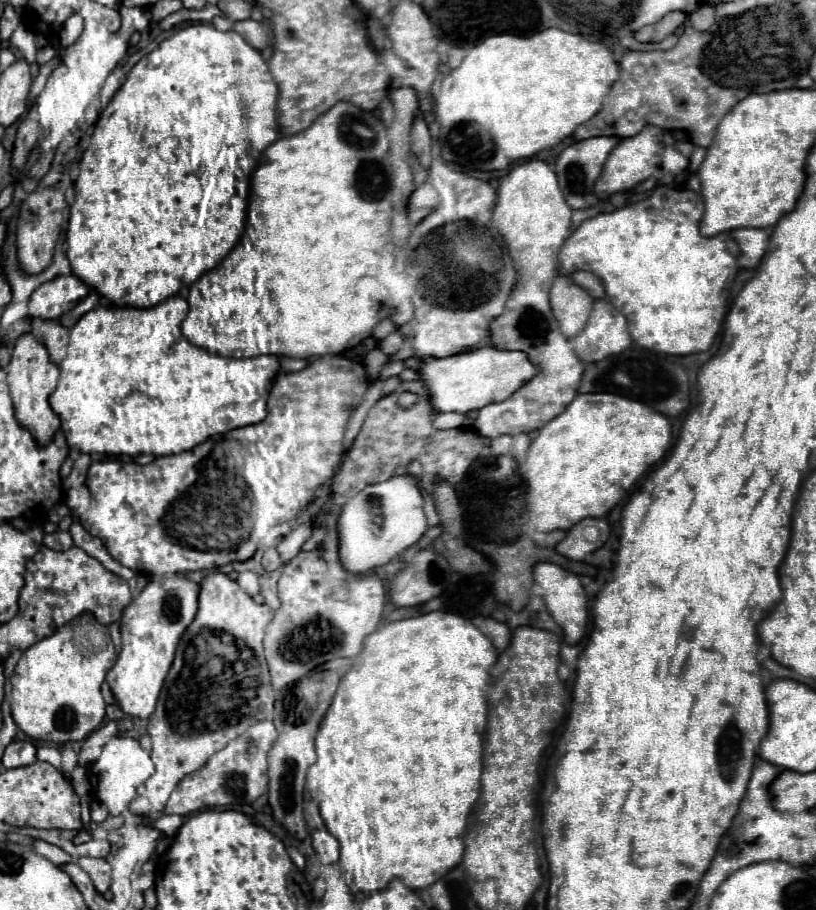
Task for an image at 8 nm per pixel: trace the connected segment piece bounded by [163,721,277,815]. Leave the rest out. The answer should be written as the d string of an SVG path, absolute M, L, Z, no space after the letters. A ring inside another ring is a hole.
M259 721L251 725L245 735L231 741L225 749L217 751L205 767L195 771L193 775L185 777L177 789L171 793L171 799L167 801L163 813L167 815L187 815L193 811L201 811L205 807L225 807L225 805L243 805L253 803L263 793L267 793L269 787L269 775L267 775L267 753L273 745L273 739L277 739L277 729L273 727L273 721Z

